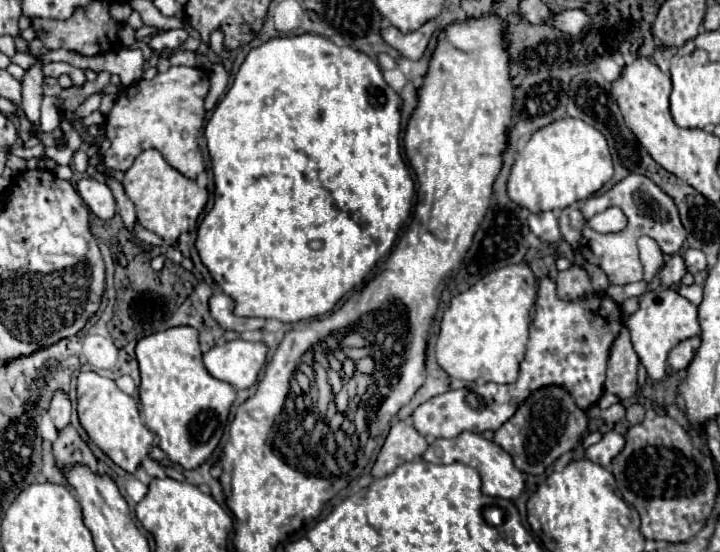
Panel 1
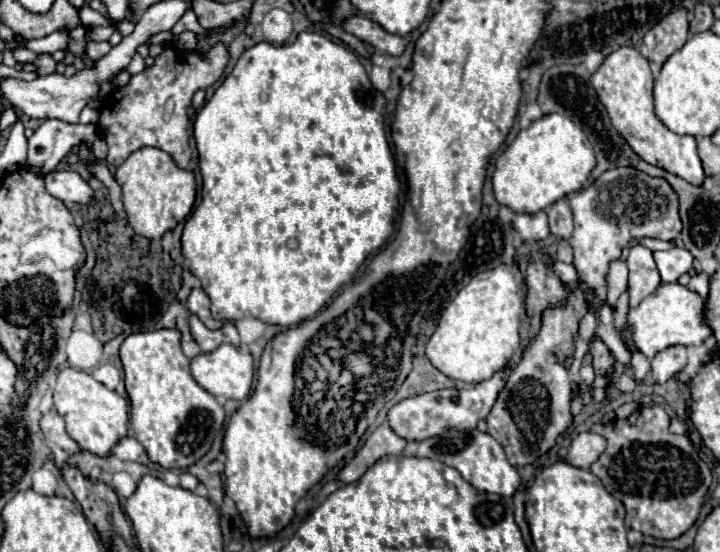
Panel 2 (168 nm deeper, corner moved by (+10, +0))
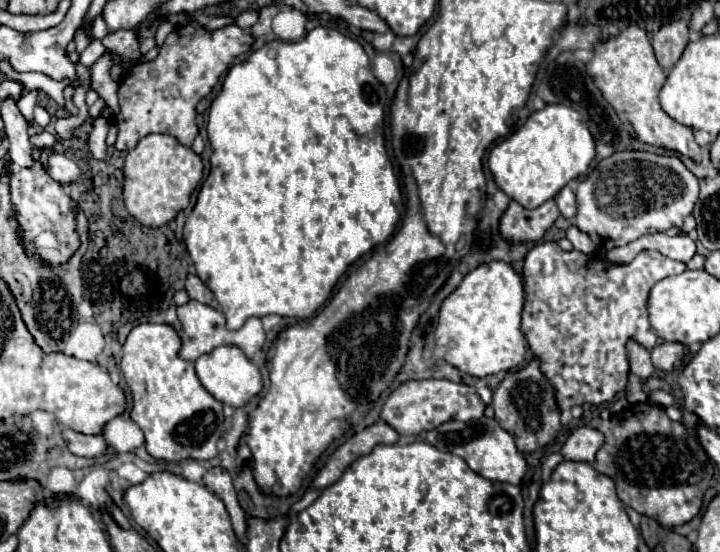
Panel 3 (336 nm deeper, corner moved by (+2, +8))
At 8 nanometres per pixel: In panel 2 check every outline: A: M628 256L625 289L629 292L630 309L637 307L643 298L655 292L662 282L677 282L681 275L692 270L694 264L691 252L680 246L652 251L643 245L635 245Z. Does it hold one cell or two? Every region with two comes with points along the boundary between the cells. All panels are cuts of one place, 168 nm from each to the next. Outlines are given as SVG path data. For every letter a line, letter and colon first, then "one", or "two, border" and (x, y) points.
A: two, border (652, 251), (653, 262), (662, 281)

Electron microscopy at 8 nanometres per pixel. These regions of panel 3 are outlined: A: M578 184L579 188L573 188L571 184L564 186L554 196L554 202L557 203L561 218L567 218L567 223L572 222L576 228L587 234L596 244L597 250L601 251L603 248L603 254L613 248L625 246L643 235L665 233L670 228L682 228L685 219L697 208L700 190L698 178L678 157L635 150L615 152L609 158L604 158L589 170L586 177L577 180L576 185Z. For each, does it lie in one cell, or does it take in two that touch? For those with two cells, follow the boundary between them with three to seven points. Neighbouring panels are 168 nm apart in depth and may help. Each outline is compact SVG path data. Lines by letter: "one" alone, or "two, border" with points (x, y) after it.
A: two, border (574, 188), (573, 192), (577, 208), (572, 222)

